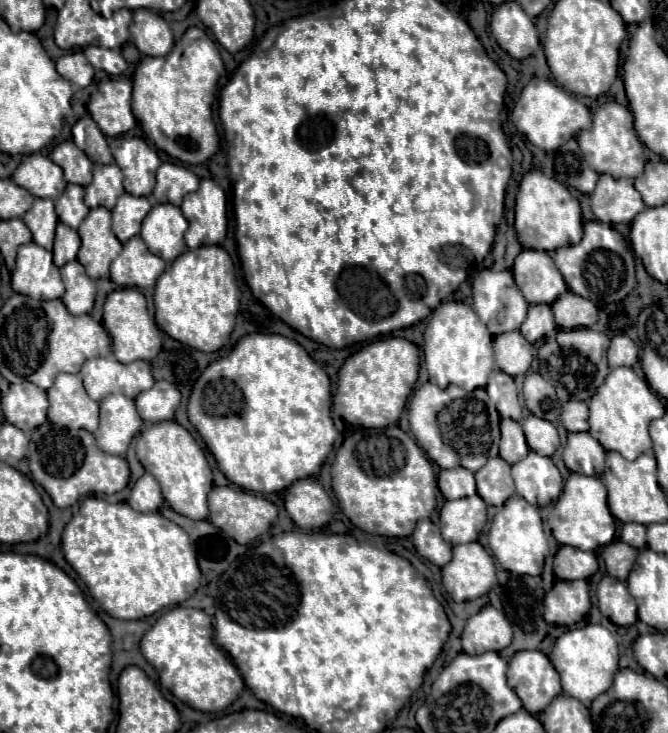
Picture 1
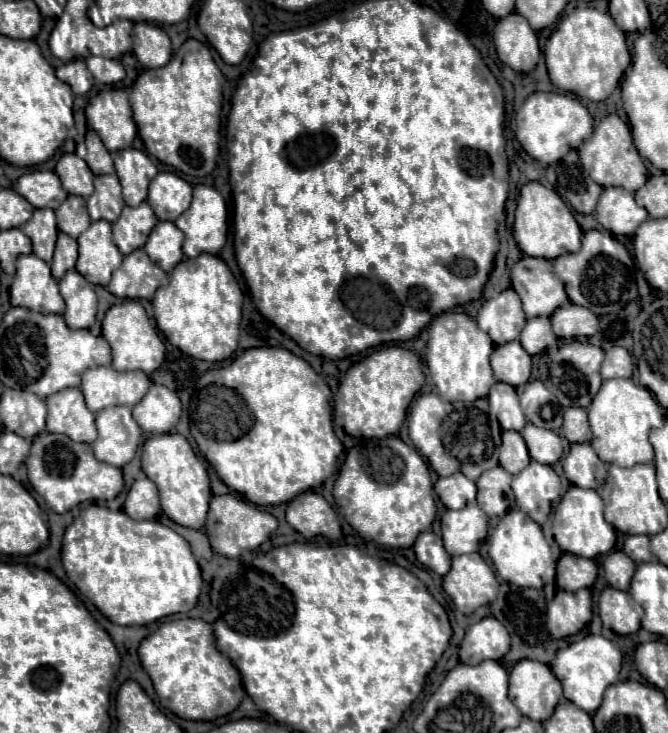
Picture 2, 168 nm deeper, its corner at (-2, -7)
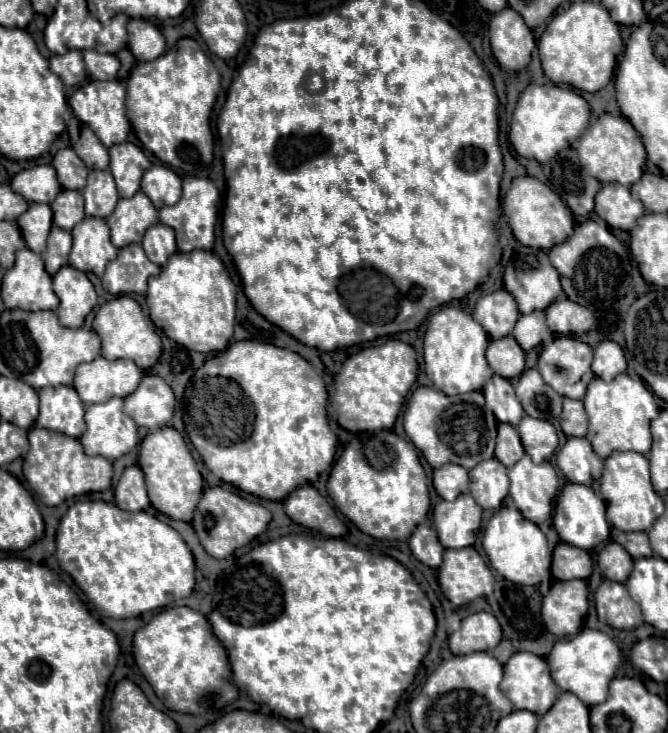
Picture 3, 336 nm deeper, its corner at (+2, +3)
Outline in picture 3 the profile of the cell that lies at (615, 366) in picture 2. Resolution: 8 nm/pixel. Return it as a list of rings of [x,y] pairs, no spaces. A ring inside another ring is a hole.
[[[603,340],[595,346],[595,358],[593,358],[593,372],[603,378],[603,380],[611,380],[617,374],[621,374],[627,368],[625,362],[625,354],[621,350],[621,346],[613,340]]]

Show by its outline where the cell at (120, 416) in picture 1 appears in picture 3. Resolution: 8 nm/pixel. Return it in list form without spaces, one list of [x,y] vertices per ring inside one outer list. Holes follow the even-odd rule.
[[[123,398],[87,406],[85,422],[87,430],[79,440],[89,456],[117,460],[139,442],[137,424],[123,412]]]

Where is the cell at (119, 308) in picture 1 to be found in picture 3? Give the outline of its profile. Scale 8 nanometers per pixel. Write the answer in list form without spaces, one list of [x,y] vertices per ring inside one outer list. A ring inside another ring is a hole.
[[[119,296],[115,300],[105,302],[97,310],[97,316],[93,320],[93,330],[101,338],[103,358],[107,360],[129,358],[129,360],[135,360],[141,370],[149,370],[161,356],[161,338],[155,332],[155,326],[147,324],[141,306],[131,296]]]

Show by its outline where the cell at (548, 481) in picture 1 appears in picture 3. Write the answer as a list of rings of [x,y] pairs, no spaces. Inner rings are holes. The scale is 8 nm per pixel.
[[[523,456],[509,470],[509,496],[523,516],[535,524],[545,522],[551,516],[553,500],[559,488],[559,478],[549,462],[535,464],[531,456]]]

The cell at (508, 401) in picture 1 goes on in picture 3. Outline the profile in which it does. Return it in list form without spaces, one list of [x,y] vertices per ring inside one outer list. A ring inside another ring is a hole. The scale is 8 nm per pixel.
[[[493,376],[483,388],[483,396],[487,400],[487,408],[491,408],[495,412],[499,422],[507,422],[511,426],[517,426],[525,414],[523,406],[519,404],[519,400],[515,396],[513,386],[507,378]]]

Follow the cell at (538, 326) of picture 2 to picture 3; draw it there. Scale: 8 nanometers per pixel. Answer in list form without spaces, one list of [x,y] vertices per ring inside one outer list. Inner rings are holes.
[[[531,312],[531,314],[519,316],[511,334],[515,336],[515,340],[519,340],[519,346],[525,352],[529,352],[531,348],[535,348],[543,342],[545,332],[547,332],[545,312]]]

